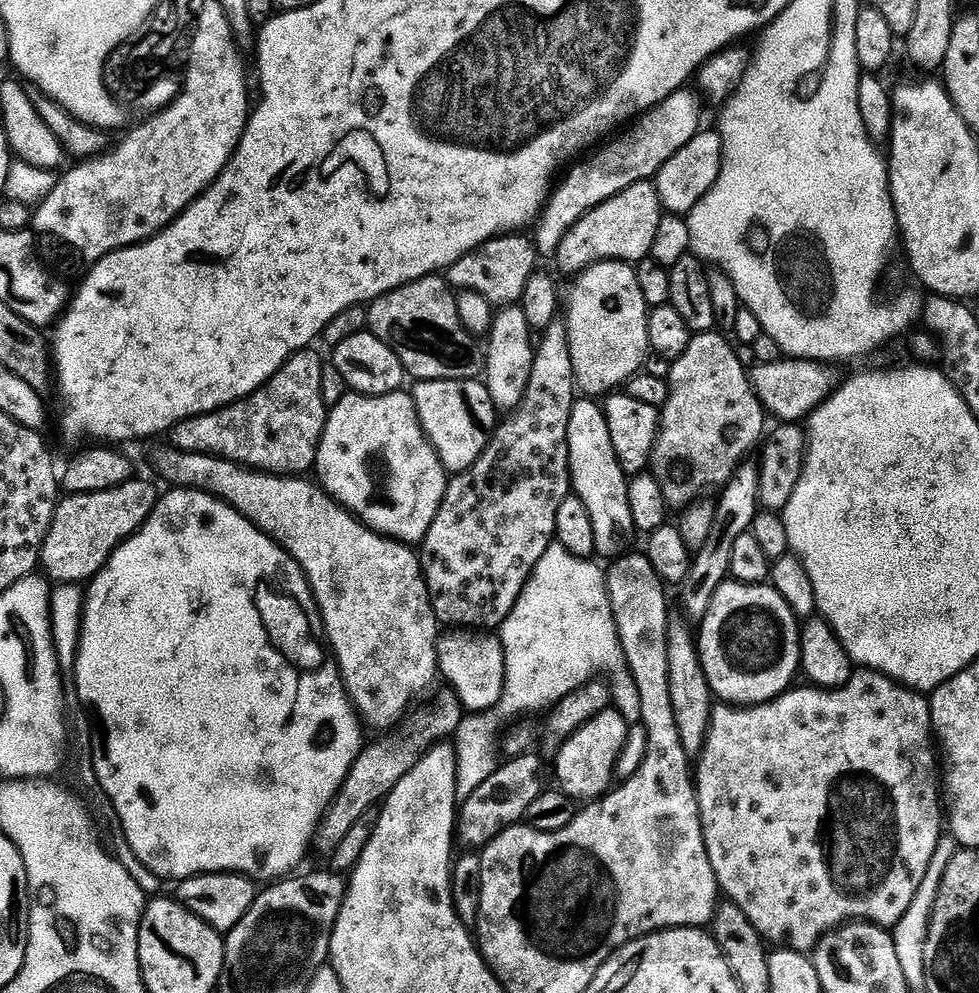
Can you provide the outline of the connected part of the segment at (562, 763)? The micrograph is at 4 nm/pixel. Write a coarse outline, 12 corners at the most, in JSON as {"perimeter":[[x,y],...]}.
{"perimeter":[[610,706],[555,753],[559,787],[591,802],[613,787],[629,727]]}

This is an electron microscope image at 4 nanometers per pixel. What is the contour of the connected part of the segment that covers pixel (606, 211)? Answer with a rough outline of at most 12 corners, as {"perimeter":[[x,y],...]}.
{"perimeter":[[638,181],[581,217],[554,262],[579,274],[647,260],[661,217]]}

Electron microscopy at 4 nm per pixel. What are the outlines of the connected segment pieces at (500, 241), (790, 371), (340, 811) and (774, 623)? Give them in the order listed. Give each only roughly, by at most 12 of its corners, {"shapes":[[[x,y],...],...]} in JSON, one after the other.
{"shapes":[[[524,234],[479,244],[446,270],[457,293],[516,306],[537,273]],[[757,363],[756,397],[777,421],[800,422],[832,395],[835,367]],[[444,689],[354,762],[314,841],[331,854],[466,712]],[[725,582],[699,621],[717,701],[783,696],[802,624],[768,584]]]}

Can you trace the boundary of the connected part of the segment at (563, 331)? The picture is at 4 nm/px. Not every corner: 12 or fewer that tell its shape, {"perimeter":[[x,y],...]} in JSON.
{"perimeter":[[568,326],[422,541],[437,621],[496,630],[572,492]]}

